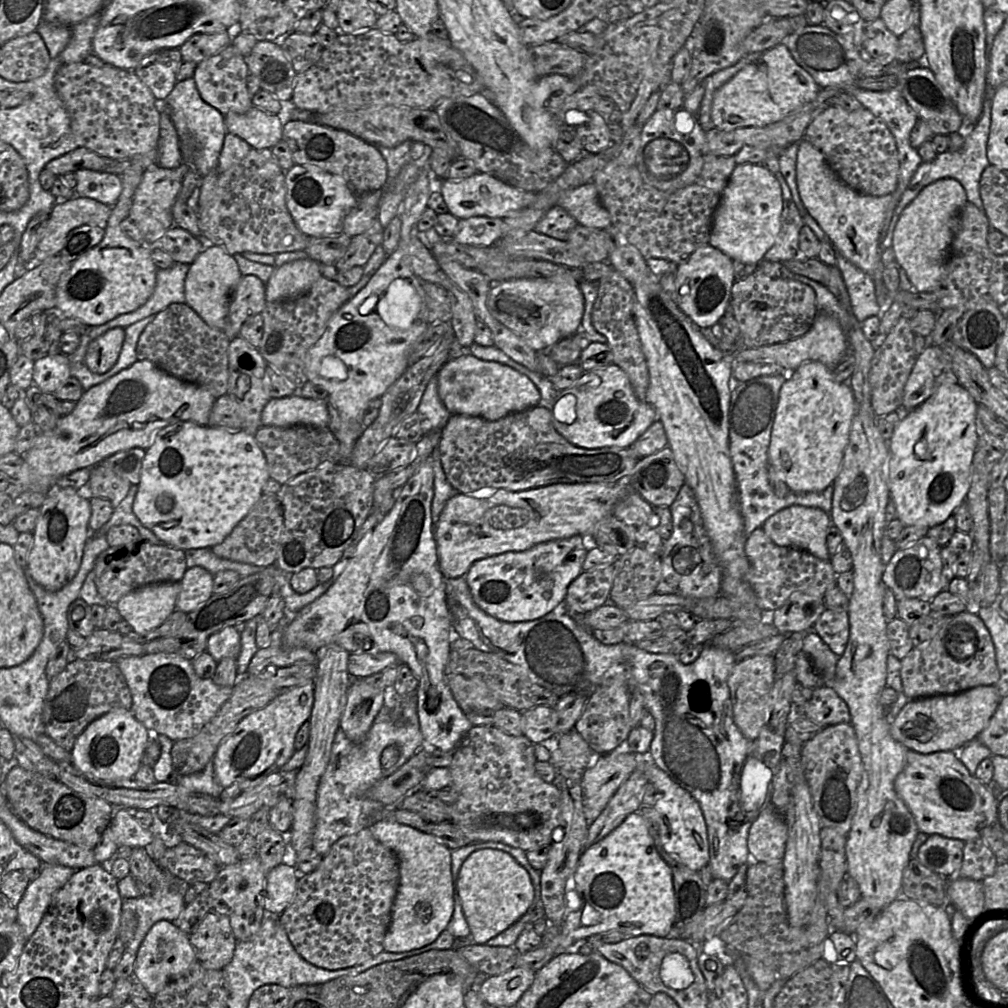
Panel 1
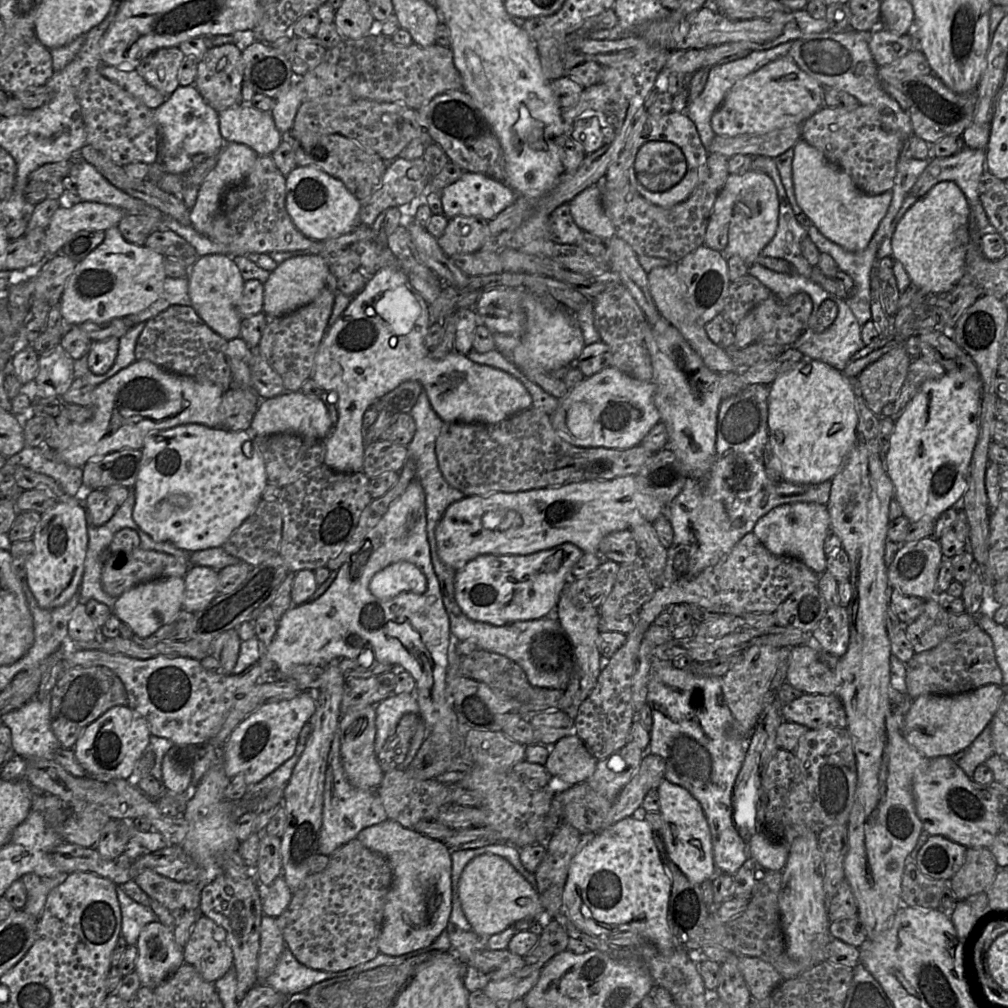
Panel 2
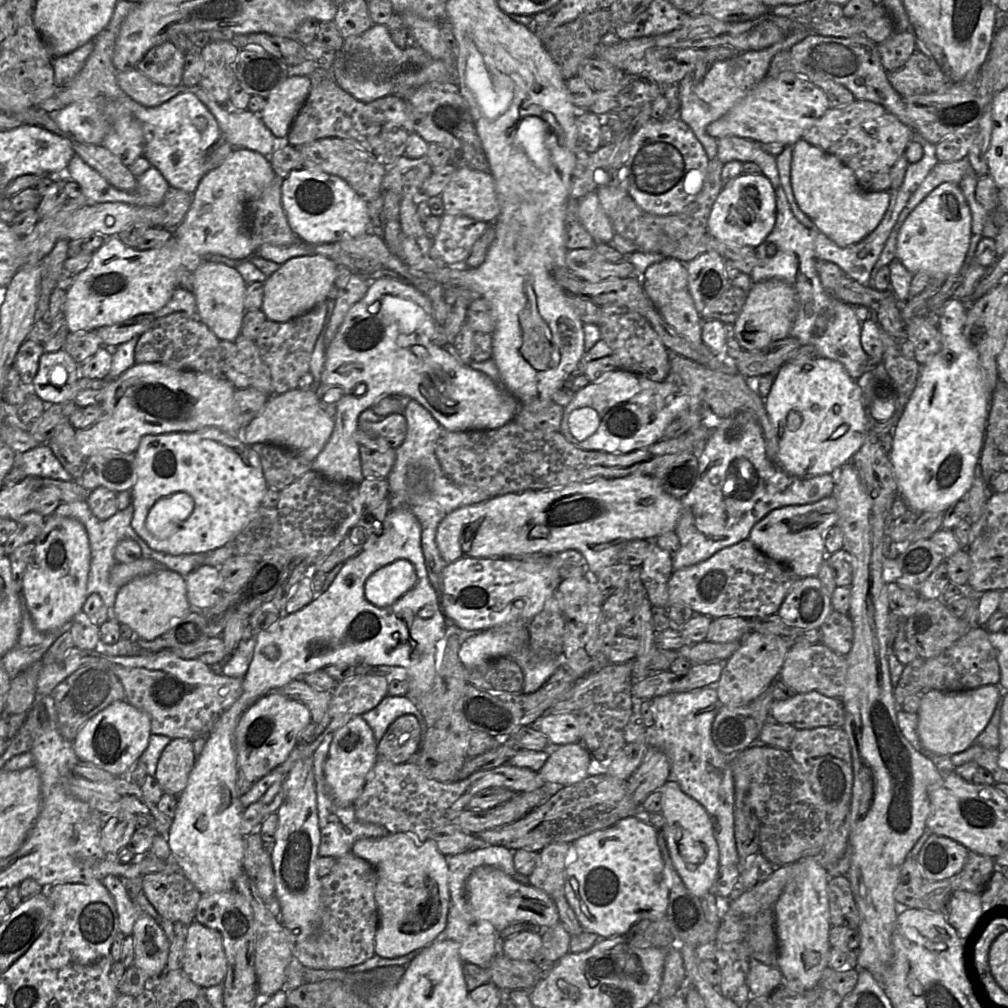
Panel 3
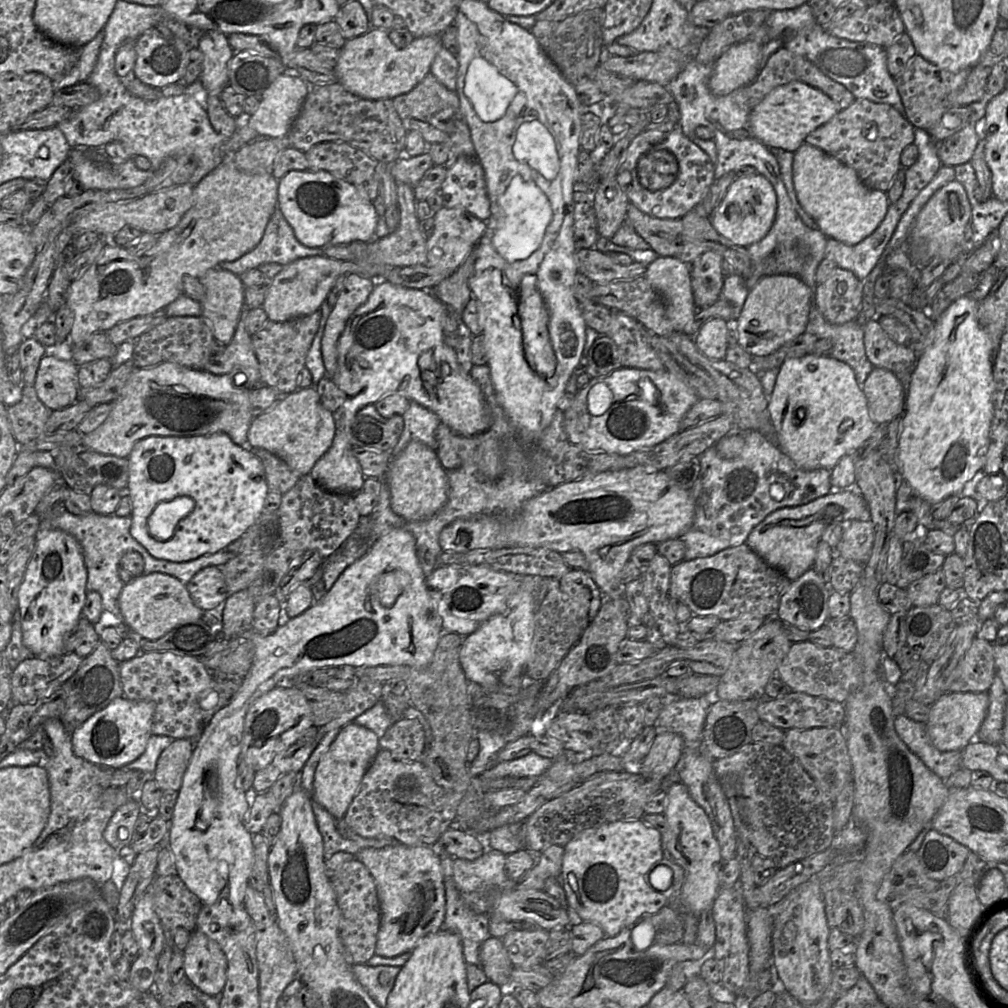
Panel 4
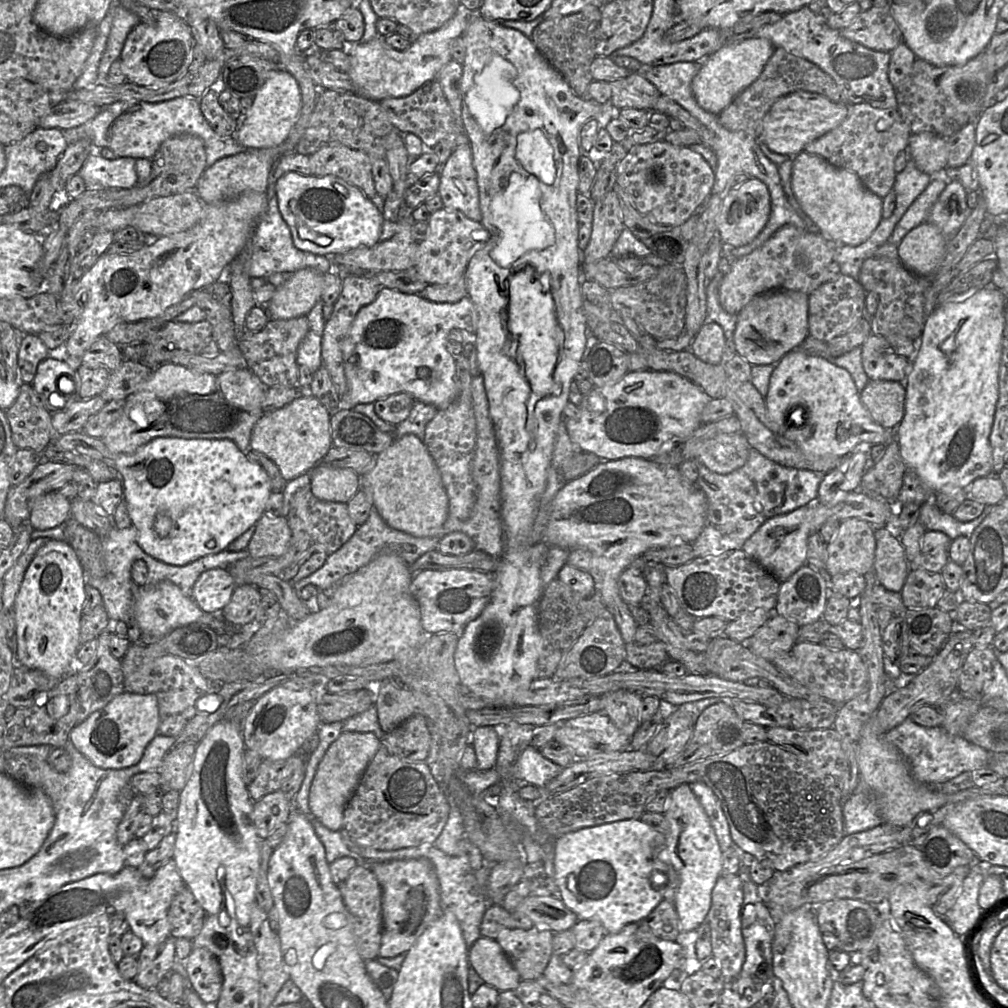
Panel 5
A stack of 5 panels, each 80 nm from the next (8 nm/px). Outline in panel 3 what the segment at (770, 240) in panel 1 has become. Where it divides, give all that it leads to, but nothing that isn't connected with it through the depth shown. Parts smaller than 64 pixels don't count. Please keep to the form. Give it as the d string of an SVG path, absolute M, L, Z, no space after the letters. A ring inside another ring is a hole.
M741 174L723 185L708 218L708 232L719 240L756 248L775 226L776 207L776 194L766 176Z

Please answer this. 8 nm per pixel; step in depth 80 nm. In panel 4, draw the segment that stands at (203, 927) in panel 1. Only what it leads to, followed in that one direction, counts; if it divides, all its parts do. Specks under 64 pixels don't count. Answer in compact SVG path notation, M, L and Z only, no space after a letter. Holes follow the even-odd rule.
M194 930L184 949L186 980L201 992L218 997L225 986L227 958L220 945Z

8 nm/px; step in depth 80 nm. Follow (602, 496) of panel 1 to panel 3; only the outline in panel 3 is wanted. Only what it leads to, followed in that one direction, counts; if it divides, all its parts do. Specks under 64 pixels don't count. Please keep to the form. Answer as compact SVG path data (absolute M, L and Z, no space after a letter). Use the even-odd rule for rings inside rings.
M652 475L595 477L560 488L498 495L480 503L460 507L446 515L438 525L436 543L447 563L464 557L530 556L537 553L557 554L574 549L582 553L589 574L596 575L604 568L618 563L620 551L628 541L655 540L659 535L675 531L681 512L681 500L668 494Z

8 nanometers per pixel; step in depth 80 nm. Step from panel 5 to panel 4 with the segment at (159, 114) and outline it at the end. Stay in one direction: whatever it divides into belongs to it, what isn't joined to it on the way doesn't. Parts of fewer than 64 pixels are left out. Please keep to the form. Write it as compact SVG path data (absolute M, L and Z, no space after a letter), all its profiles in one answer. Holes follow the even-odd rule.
M189 94L162 96L157 100L144 100L133 96L133 104L121 104L119 99L106 100L99 97L95 102L84 106L80 112L74 112L71 116L57 125L57 128L64 134L67 142L72 148L102 148L110 142L119 142L126 152L131 156L145 156L151 162L151 169L160 167L165 158L176 154L192 154L197 160L197 168L190 178L189 184L197 185L203 177L216 168L223 160L225 154L222 145L227 139L217 133L212 127L206 110L200 103L200 98Z

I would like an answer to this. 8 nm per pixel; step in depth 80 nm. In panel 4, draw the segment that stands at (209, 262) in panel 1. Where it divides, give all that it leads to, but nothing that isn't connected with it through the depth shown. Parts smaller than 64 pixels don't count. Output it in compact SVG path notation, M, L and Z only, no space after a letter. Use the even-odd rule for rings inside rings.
M220 267L209 269L199 280L206 290L204 301L200 302L202 317L210 322L214 338L228 346L235 335L239 317L245 307L246 287L238 275Z

